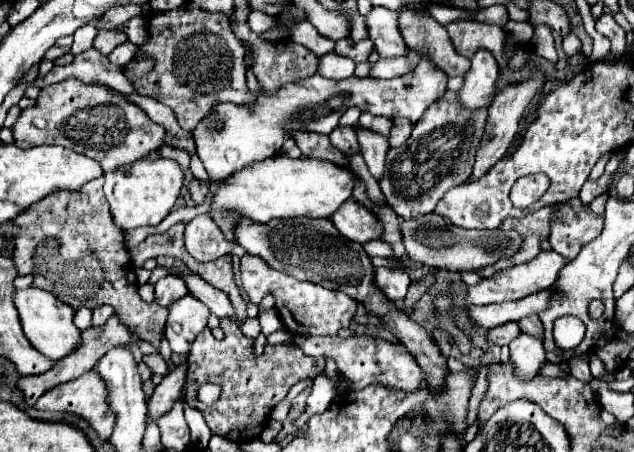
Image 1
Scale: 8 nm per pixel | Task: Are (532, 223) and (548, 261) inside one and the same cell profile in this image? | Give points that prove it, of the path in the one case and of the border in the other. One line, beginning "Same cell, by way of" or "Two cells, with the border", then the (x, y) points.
Two cells, with the border (482, 278), (490, 278), (498, 271), (533, 260), (542, 251)

